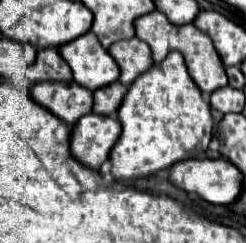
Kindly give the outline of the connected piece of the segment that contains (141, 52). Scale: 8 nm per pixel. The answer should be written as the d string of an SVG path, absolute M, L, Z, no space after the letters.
M138 38L116 42L108 48L110 56L114 56L116 64L120 66L120 82L130 86L134 78L138 78L142 72L146 72L152 66L150 46L146 46Z

